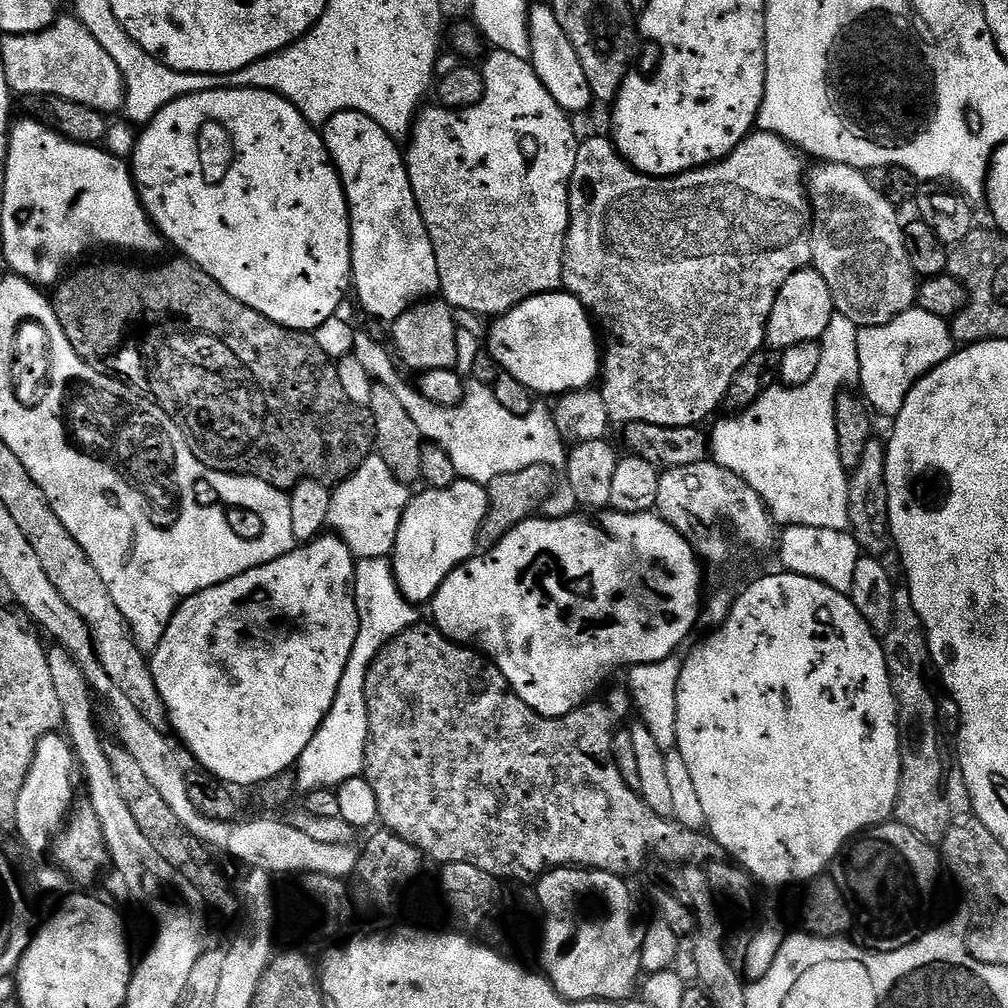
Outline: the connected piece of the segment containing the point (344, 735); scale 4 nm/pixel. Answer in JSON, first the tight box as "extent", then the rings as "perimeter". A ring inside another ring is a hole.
{"extent":[295,556,417,794],"perimeter":[[[382,556],[357,563],[356,605],[360,619],[358,638],[354,642],[350,662],[346,662],[346,670],[342,674],[344,686],[350,685],[352,676],[356,676],[356,696],[347,696],[343,691],[335,695],[334,702],[323,720],[322,728],[316,731],[310,746],[306,746],[306,750],[297,760],[295,773],[297,789],[304,794],[318,788],[338,786],[345,780],[363,773],[369,726],[368,707],[364,704],[366,700],[364,675],[370,670],[376,655],[394,637],[417,623],[417,605],[411,604],[400,593],[396,575],[392,573],[391,563]]]}

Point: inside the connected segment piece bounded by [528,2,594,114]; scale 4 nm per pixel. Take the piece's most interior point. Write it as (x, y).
(552, 56)

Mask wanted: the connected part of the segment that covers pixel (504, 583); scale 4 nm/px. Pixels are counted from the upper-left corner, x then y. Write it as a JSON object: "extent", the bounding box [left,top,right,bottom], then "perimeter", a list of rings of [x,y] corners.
{"extent":[430,510,702,718],"perimeter":[[[600,510],[595,513],[596,516],[591,520],[591,515],[588,514],[573,514],[571,516],[562,516],[559,518],[529,518],[523,520],[516,528],[511,528],[500,541],[492,548],[487,549],[483,554],[477,554],[472,557],[471,560],[466,561],[464,564],[460,564],[456,569],[447,576],[442,582],[442,586],[436,591],[436,595],[432,597],[430,601],[430,609],[432,608],[432,616],[434,619],[435,627],[440,629],[443,636],[448,637],[449,640],[457,641],[465,646],[475,646],[487,659],[495,663],[498,671],[505,676],[510,682],[510,686],[518,694],[518,698],[522,698],[522,702],[526,702],[526,706],[530,706],[537,712],[539,716],[548,716],[549,718],[558,718],[559,716],[565,716],[570,714],[576,708],[581,708],[582,705],[588,703],[601,691],[600,683],[607,678],[611,672],[616,672],[627,669],[629,666],[635,666],[638,664],[649,664],[650,662],[658,662],[662,658],[673,655],[677,650],[676,647],[687,638],[692,632],[692,627],[695,626],[696,620],[701,619],[702,616],[702,596],[700,600],[700,568],[702,569],[701,561],[696,555],[696,551],[692,549],[691,544],[682,534],[678,534],[672,526],[670,526],[661,516],[655,511],[639,512],[638,514],[630,514],[629,512],[618,512],[615,510]]]}

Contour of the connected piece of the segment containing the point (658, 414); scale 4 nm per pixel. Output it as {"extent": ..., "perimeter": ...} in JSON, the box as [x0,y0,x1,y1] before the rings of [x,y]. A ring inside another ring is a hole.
{"extent":[562,130,812,428],"perimeter":[[[756,130],[724,159],[707,164],[705,168],[693,168],[681,176],[661,178],[647,176],[636,168],[631,168],[616,149],[615,143],[607,135],[604,136],[592,136],[589,140],[579,141],[578,158],[574,162],[574,174],[568,187],[570,222],[564,243],[562,266],[563,287],[574,298],[578,298],[585,310],[599,321],[598,328],[602,333],[602,383],[598,390],[606,402],[609,421],[616,423],[617,420],[617,425],[634,422],[648,422],[667,428],[703,425],[703,420],[719,404],[725,403],[728,388],[742,370],[742,366],[746,366],[752,355],[765,347],[770,314],[786,278],[790,278],[795,272],[805,271],[811,265],[812,205],[806,187],[805,157],[799,148],[792,147],[781,136]]]}

